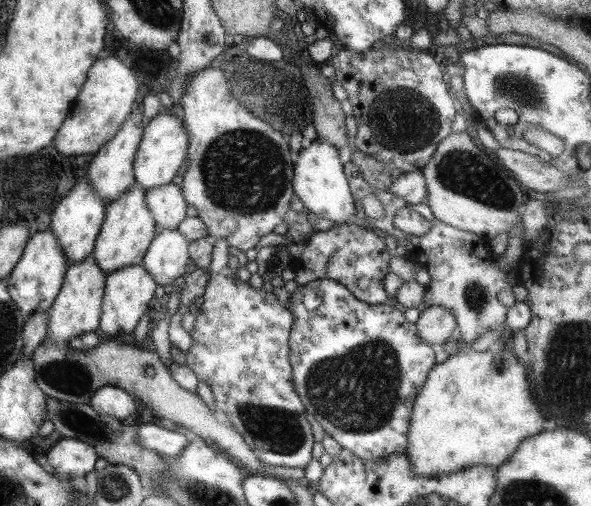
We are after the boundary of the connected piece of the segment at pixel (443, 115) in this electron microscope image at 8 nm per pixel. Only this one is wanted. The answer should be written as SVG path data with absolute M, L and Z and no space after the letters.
M399 47L389 50L369 48L362 54L340 48L334 51L329 62L334 68L334 86L343 88L351 103L356 130L355 148L375 158L377 162L383 162L389 169L400 170L402 173L419 171L425 162L429 162L437 144L451 132L456 114L453 95L448 90L449 85L443 81L444 69L425 51Z

